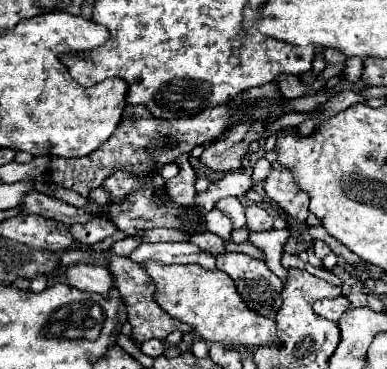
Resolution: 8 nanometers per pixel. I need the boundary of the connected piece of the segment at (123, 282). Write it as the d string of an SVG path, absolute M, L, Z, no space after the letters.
M108 254L108 264L110 264L110 272L112 272L112 278L116 278L116 286L128 306L128 322L132 324L132 338L136 342L146 342L150 338L156 338L156 340L164 340L168 334L180 330L182 334L190 332L190 326L176 320L176 318L170 318L154 300L154 288L156 284L152 282L152 278L148 278L148 274L144 272L144 268L140 268L138 264L134 264L130 258L122 258L122 256L116 256L116 254Z

